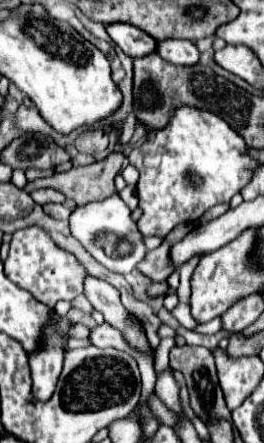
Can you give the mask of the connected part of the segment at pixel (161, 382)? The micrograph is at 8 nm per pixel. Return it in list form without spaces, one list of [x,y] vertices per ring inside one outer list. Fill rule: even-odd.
[[[170,368],[166,372],[162,372],[158,378],[156,378],[156,396],[164,402],[164,404],[170,404],[170,408],[180,408],[180,398],[178,398],[178,384],[176,380],[172,378],[172,372]]]

